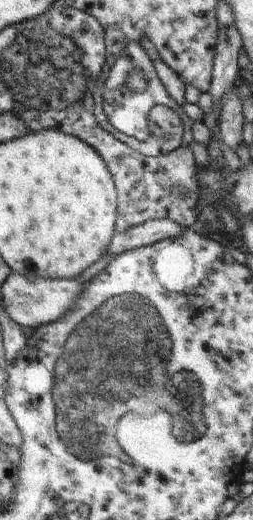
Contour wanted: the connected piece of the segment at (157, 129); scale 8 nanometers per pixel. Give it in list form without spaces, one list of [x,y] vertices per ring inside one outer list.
[[[154,105],[148,113],[146,119],[146,129],[148,129],[148,139],[144,143],[136,141],[134,137],[124,135],[118,129],[110,129],[108,133],[112,137],[116,137],[118,141],[130,145],[132,149],[136,149],[138,153],[142,153],[144,157],[162,157],[172,153],[174,149],[178,149],[182,145],[182,121],[180,117],[168,109],[166,105]]]

